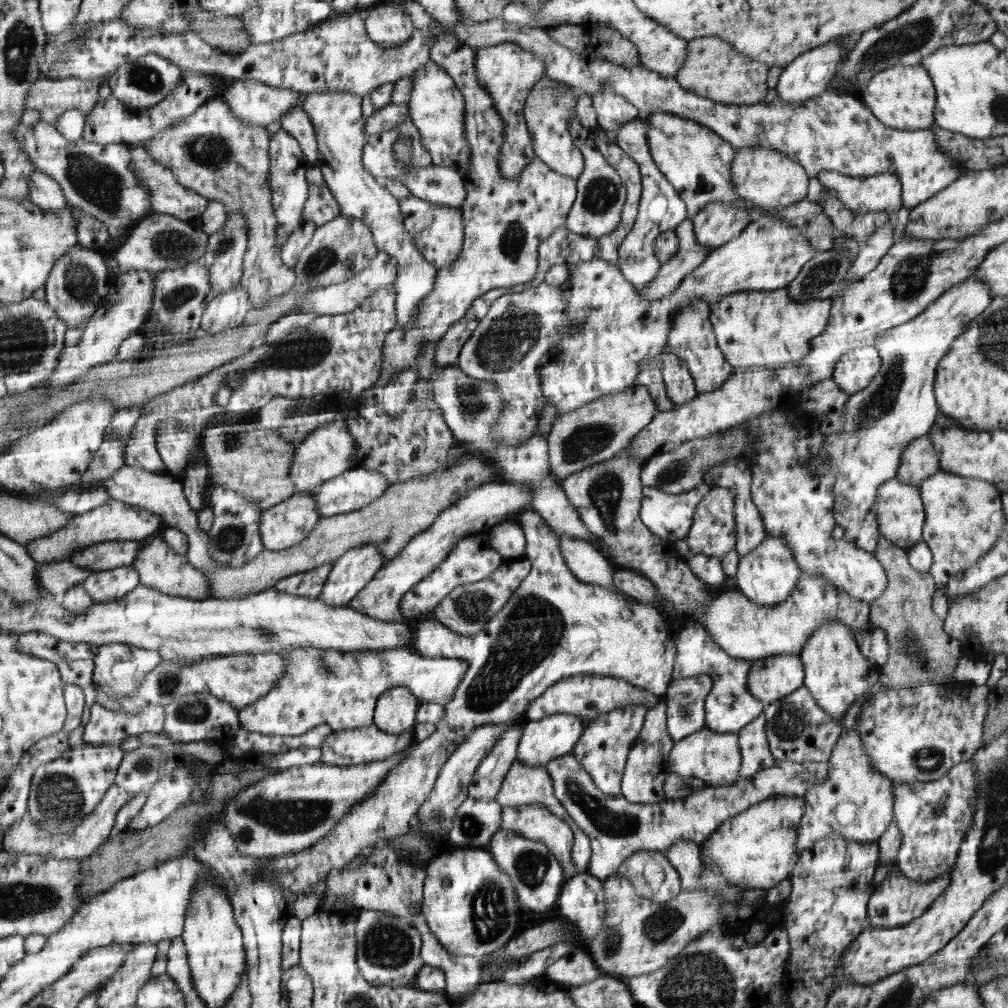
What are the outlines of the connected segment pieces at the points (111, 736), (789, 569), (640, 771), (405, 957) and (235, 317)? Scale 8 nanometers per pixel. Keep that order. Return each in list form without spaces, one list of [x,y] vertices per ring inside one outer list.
[[[94,703],[87,714],[82,740],[92,745],[120,745],[127,736],[142,732],[162,733],[165,707],[146,706],[137,713],[113,711]]]
[[[768,535],[751,554],[740,557],[735,574],[736,588],[757,605],[780,604],[791,595],[801,573],[801,568],[794,560],[791,548],[788,548],[781,538]]]
[[[662,695],[659,703],[653,709],[648,710],[642,734],[635,740],[627,756],[627,766],[622,780],[622,796],[627,801],[660,804],[668,800],[665,797],[663,786],[665,778],[670,774],[669,754],[675,742],[671,740],[667,731],[666,701],[666,695]]]
[[[362,911],[356,922],[356,955],[362,976],[377,987],[411,986],[424,966],[422,936],[406,919],[382,911]]]
[[[241,284],[216,295],[204,309],[199,335],[238,327],[253,307],[250,300],[250,294]]]

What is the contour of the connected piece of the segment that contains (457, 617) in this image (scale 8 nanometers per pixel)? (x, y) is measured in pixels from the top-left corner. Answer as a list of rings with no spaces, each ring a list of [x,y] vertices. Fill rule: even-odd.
[[[526,558],[505,560],[489,578],[456,587],[447,598],[443,599],[443,602],[434,607],[432,617],[461,635],[476,634],[503,610],[511,596],[518,590],[520,583],[530,574],[531,567],[531,561]]]

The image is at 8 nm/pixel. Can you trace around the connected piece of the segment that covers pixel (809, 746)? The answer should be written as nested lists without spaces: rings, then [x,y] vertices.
[[[802,685],[792,694],[776,700],[764,708],[766,716],[767,740],[771,753],[777,760],[793,760],[794,762],[827,762],[831,757],[834,745],[842,734],[842,723],[828,716],[810,691]]]

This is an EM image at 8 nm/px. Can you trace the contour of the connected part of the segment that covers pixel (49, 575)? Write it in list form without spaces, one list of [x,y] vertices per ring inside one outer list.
[[[68,560],[42,564],[37,567],[37,577],[43,592],[46,590],[53,595],[64,594],[73,586],[81,584],[91,573],[94,573],[92,569],[83,569]]]

